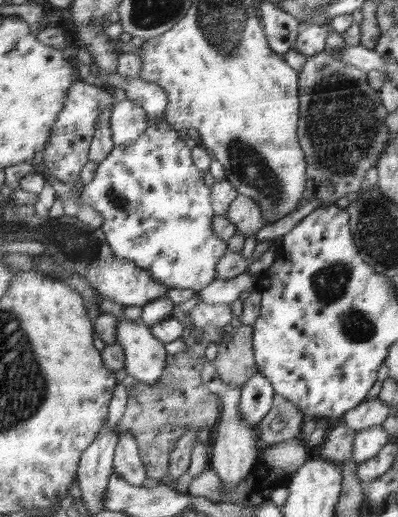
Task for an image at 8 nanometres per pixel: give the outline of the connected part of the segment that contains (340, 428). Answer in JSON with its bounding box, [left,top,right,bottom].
[311,424,356,462]

